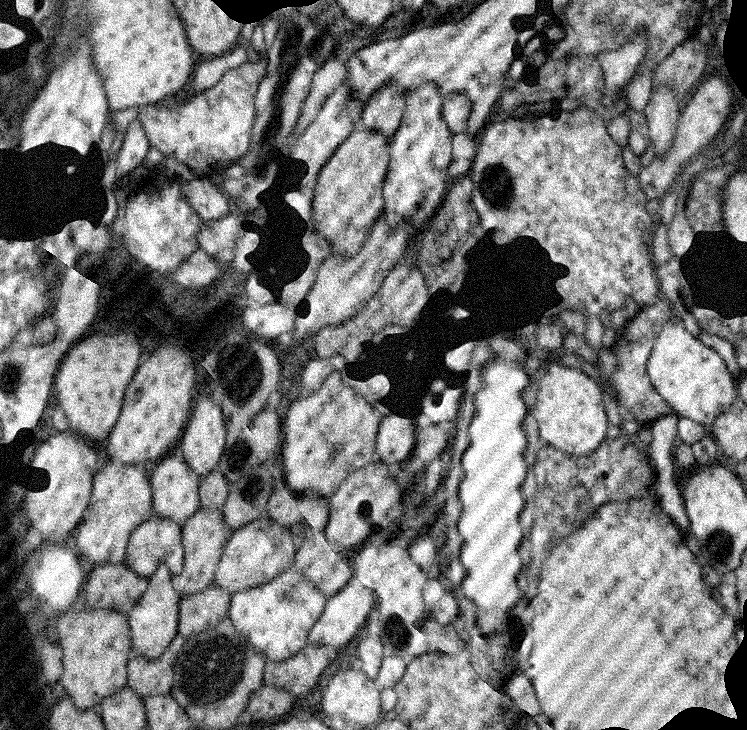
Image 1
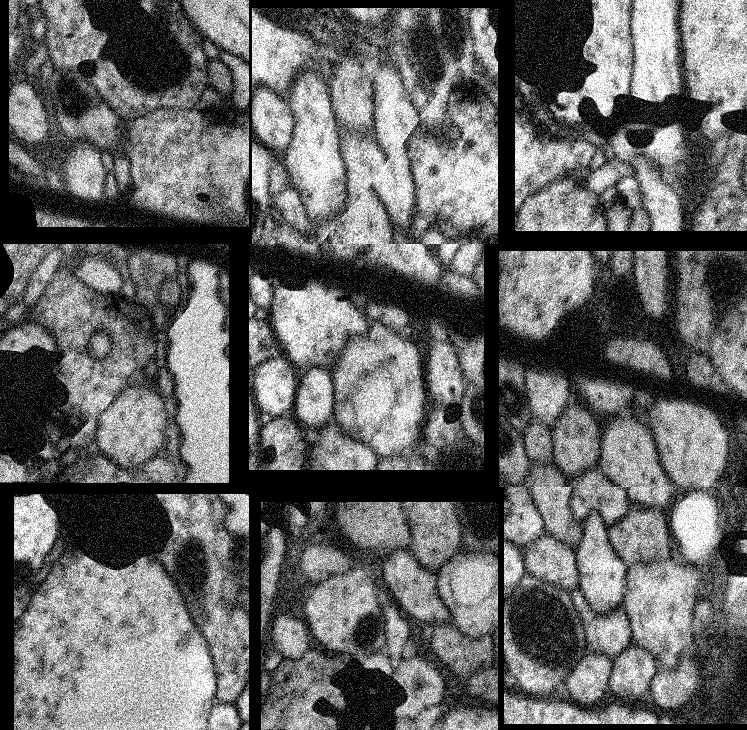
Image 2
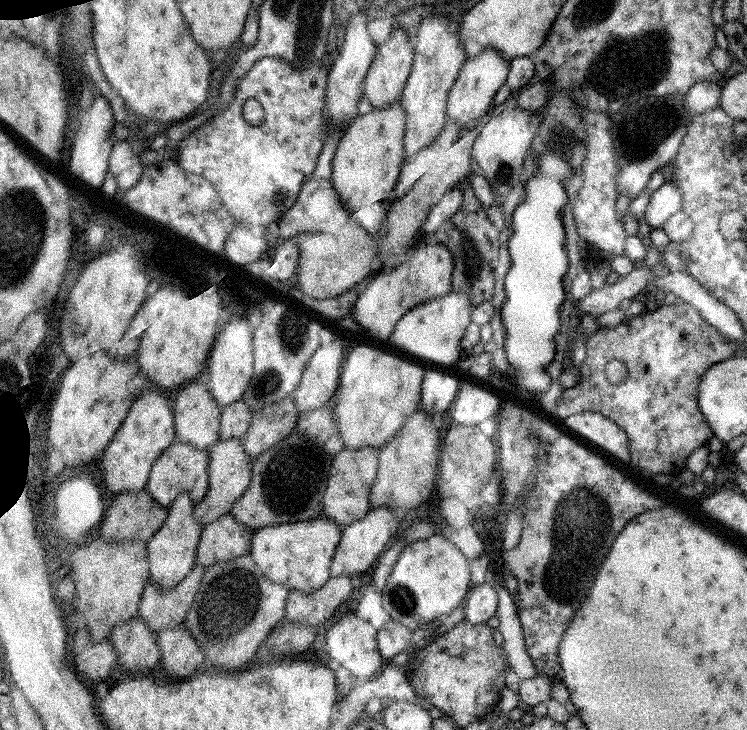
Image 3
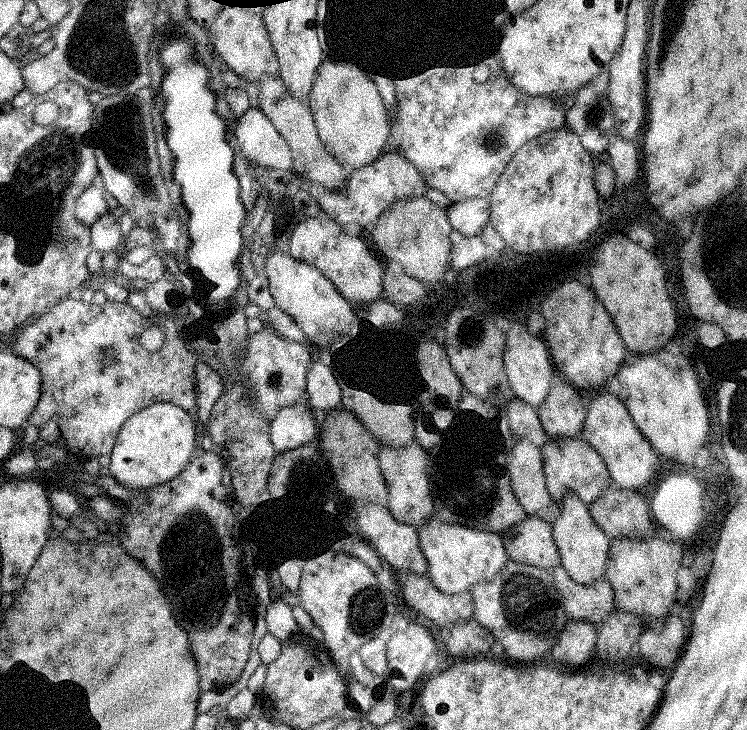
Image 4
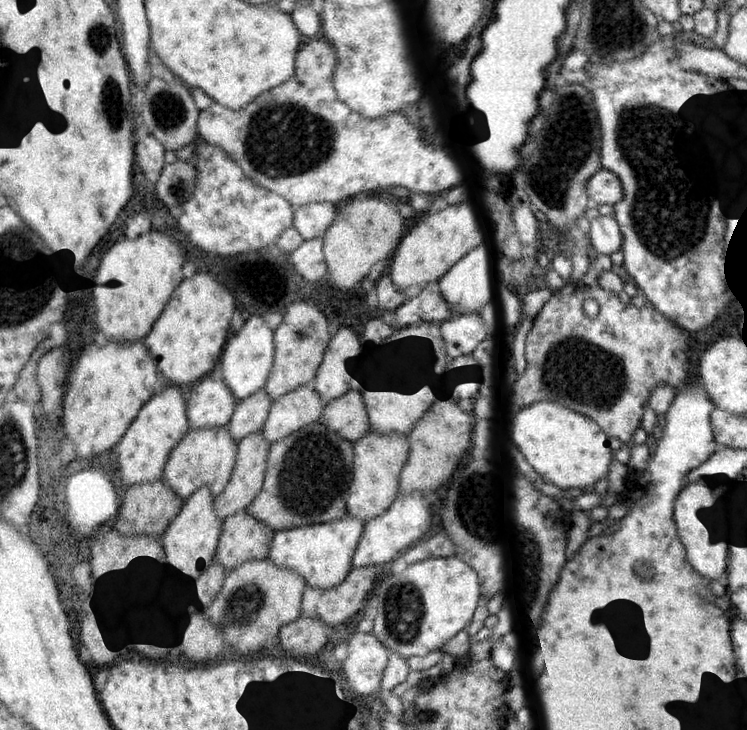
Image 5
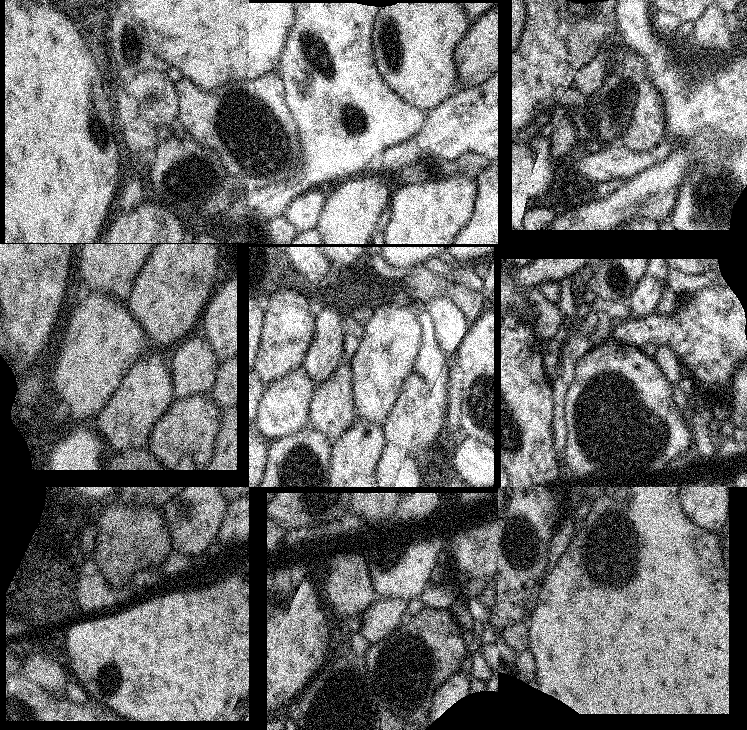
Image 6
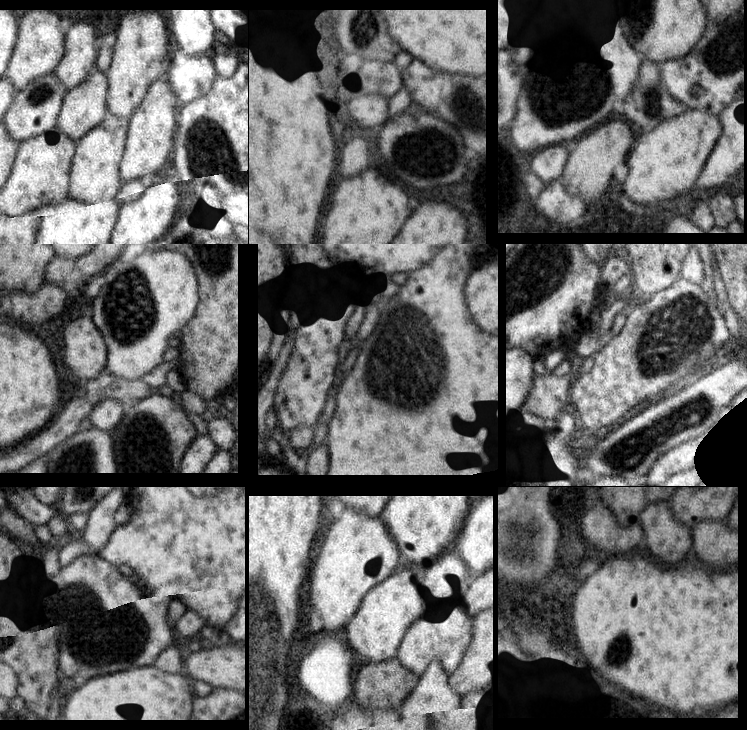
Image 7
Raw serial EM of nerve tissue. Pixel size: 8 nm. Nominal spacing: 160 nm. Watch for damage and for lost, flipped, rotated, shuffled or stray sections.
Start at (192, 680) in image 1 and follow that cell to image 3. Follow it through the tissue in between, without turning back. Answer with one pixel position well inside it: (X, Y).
(236, 609)

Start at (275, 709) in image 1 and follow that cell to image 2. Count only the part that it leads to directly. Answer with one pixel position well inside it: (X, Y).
(491, 685)

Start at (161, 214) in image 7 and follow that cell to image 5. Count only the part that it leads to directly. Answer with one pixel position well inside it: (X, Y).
(406, 522)

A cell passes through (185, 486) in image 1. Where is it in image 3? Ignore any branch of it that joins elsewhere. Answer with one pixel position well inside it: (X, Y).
(199, 419)

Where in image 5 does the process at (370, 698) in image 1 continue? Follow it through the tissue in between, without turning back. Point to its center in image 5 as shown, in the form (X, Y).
(366, 660)

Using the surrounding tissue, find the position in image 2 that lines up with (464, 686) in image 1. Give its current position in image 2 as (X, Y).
(299, 691)

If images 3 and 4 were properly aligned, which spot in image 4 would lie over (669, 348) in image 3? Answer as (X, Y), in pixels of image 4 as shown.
(83, 344)

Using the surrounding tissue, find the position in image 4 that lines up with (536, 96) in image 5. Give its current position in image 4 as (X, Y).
(167, 106)

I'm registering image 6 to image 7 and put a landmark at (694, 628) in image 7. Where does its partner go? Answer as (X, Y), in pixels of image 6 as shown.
(184, 632)

